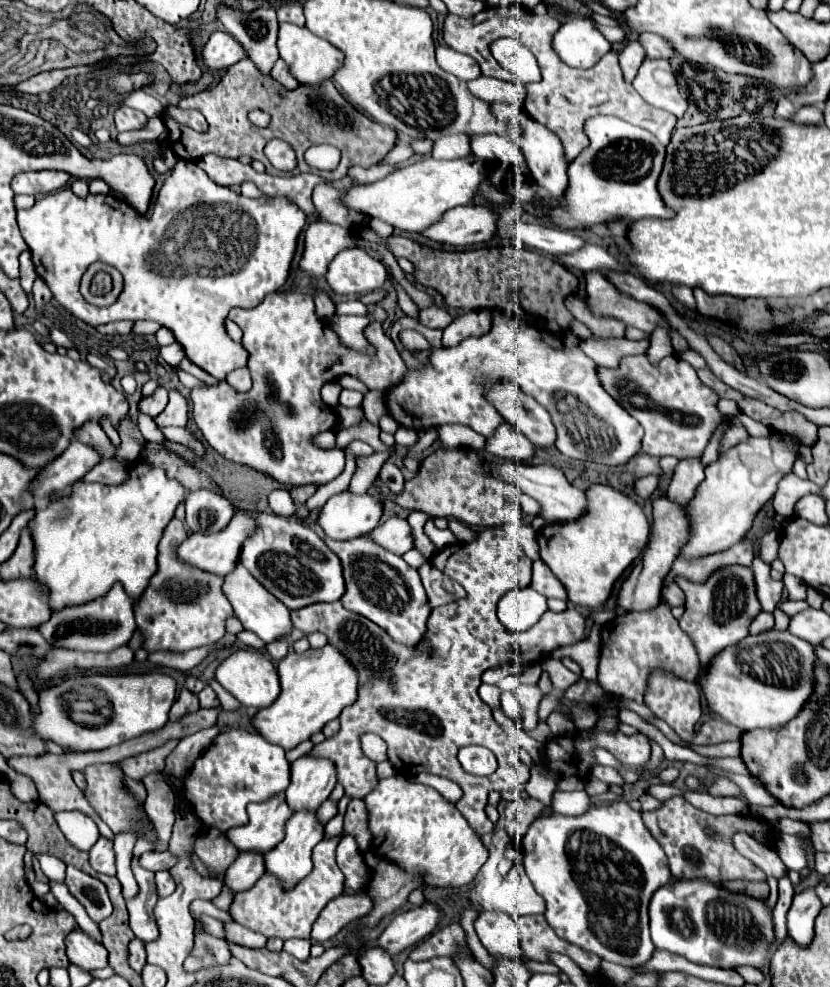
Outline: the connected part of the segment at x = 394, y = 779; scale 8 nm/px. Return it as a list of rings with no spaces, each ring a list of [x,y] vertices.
[[[400,774],[380,780],[370,794],[364,798],[368,806],[368,824],[374,836],[372,852],[380,854],[408,872],[422,872],[424,880],[434,880],[434,886],[464,886],[474,880],[476,872],[488,858],[488,850],[480,836],[470,828],[456,806],[446,802],[434,788],[412,782]]]

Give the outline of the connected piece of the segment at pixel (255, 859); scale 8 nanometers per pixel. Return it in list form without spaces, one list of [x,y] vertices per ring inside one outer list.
[[[240,852],[240,856],[226,870],[224,884],[234,892],[248,890],[262,874],[264,874],[264,854]]]

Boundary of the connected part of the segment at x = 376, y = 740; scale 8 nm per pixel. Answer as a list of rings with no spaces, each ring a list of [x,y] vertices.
[[[364,734],[360,738],[360,744],[362,744],[362,752],[368,758],[386,758],[386,742],[380,736]]]

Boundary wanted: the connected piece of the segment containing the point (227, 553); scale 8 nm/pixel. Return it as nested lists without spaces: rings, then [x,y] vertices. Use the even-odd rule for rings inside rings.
[[[234,514],[234,518],[230,520],[230,524],[224,528],[224,530],[220,530],[220,532],[216,532],[216,534],[190,534],[188,538],[186,538],[186,542],[184,544],[180,544],[180,550],[178,550],[178,556],[184,560],[184,562],[188,562],[188,564],[192,564],[192,566],[198,566],[198,568],[202,568],[202,570],[206,570],[206,572],[212,572],[212,574],[228,574],[228,572],[232,572],[236,566],[238,566],[238,560],[240,560],[240,546],[244,544],[244,540],[248,540],[250,536],[252,536],[252,532],[256,530],[256,520],[254,520],[254,516],[250,516],[250,514]]]

